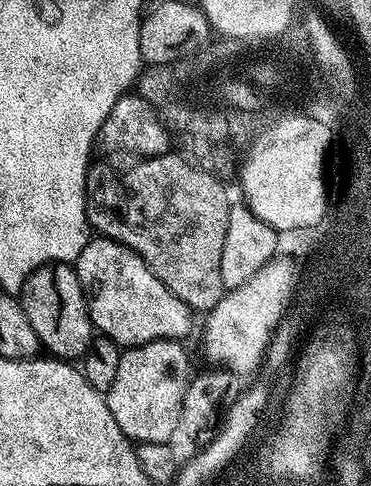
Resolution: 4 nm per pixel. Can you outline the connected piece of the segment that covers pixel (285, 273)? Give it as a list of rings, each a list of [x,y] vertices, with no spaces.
[[[271,259],[247,282],[226,291],[204,317],[205,356],[213,363],[210,365],[240,374],[253,372],[262,363],[269,340],[293,298],[293,291],[289,289],[293,276],[289,260],[286,264],[277,264]]]

